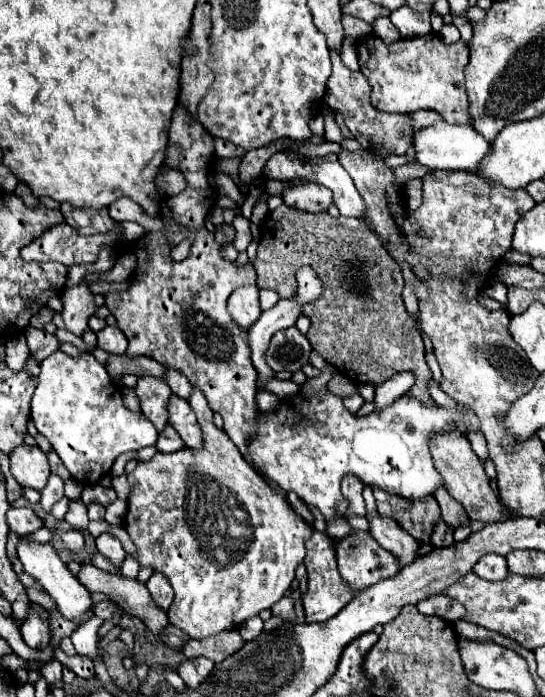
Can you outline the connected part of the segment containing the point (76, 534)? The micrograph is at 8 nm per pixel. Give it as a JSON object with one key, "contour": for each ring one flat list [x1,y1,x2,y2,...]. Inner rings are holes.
{"contour":[[68,531,68,533,62,535,62,543,64,543,66,549,78,551,78,549,84,547,84,537,82,537,80,531]]}

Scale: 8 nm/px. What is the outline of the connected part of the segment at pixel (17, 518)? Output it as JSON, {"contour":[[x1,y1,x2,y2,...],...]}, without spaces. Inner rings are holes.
{"contour":[[10,507,6,517,8,517,10,529,16,531,18,535,30,535,30,533,38,531,40,527,44,527,44,521,28,507,20,507,20,509]]}

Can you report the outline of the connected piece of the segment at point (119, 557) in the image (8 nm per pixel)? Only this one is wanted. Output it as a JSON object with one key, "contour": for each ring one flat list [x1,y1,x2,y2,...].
{"contour":[[103,533,96,538,96,548,107,559,110,559,118,569,121,568,126,552,123,549,121,542,109,533]]}

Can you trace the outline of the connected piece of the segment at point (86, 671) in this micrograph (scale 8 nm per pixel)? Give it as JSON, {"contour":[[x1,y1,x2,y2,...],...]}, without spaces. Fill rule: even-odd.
{"contour":[[54,647,54,659,58,659,64,667,70,667,82,679,92,679,94,677,94,663,88,657,82,657,82,655,68,657,68,655,62,653,60,647]]}

